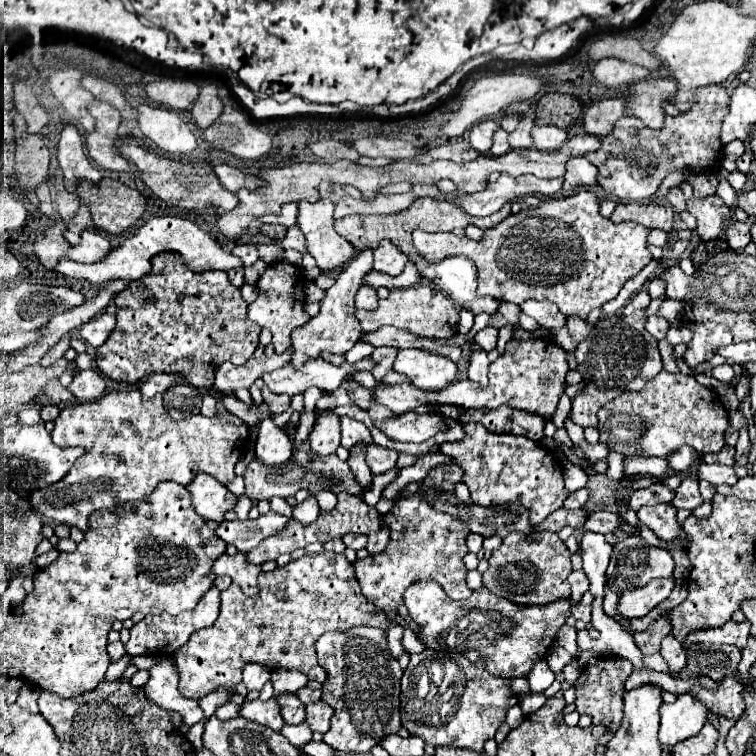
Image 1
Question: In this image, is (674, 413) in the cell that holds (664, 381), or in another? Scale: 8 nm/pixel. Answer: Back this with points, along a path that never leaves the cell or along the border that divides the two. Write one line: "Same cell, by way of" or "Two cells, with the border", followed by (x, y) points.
Same cell, by way of (667, 397)

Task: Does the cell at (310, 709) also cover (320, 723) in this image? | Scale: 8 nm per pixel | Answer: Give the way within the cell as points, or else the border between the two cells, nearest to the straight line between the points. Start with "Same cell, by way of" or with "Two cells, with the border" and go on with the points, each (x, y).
Same cell, by way of (318, 714)

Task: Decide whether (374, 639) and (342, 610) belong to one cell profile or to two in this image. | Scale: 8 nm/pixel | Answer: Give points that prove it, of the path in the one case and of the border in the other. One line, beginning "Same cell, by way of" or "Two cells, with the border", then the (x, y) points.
Two cells, with the border (318, 662), (315, 644), (325, 632), (345, 631), (357, 626), (374, 627), (374, 629), (385, 631), (390, 653), (395, 658), (398, 658)

